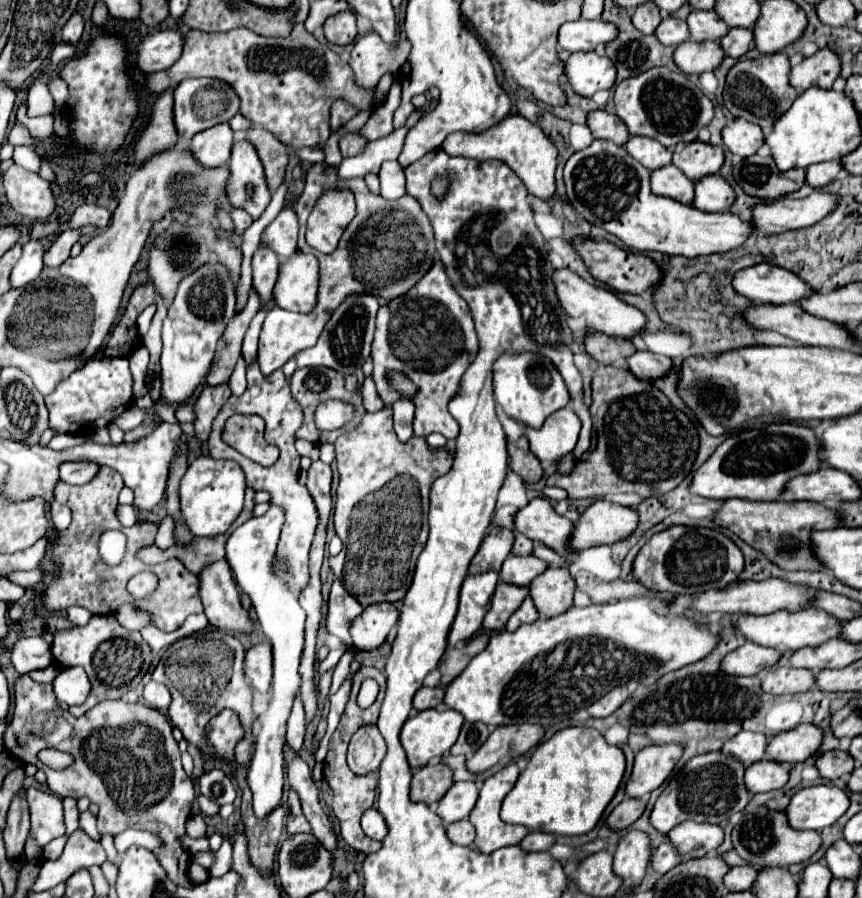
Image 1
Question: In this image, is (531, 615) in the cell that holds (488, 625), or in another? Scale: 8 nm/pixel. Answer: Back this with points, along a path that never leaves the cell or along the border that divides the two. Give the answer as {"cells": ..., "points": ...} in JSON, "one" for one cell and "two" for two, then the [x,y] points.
{"cells":"two","points":[[505,630],[508,619],[520,607],[524,599],[529,596]]}

